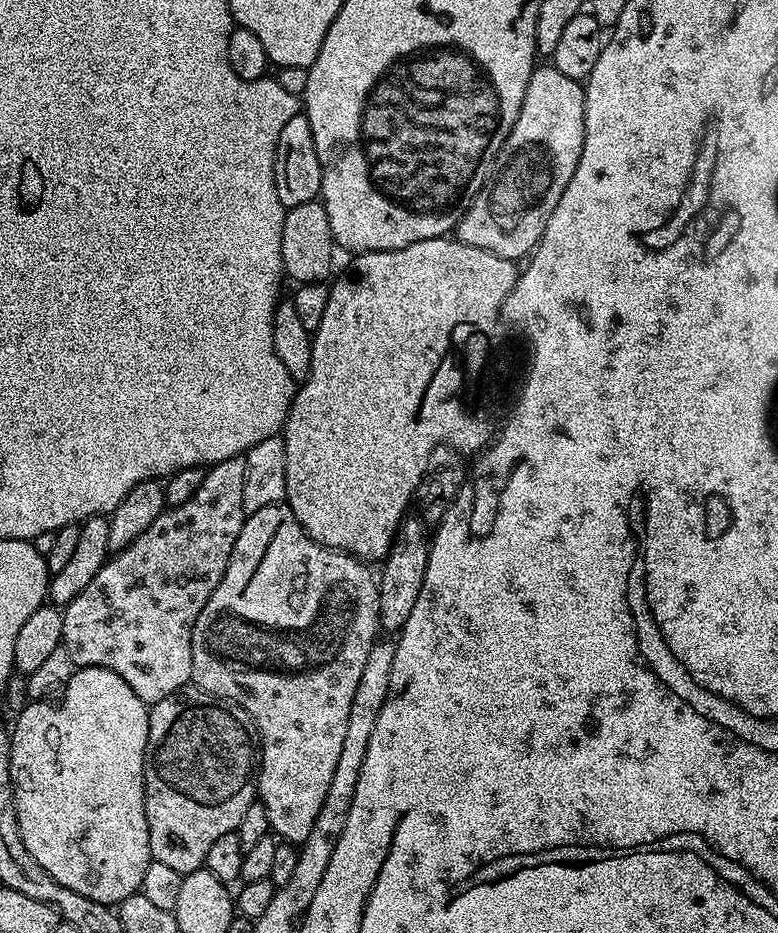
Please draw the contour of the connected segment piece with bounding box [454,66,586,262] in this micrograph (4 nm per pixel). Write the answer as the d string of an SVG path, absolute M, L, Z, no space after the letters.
M551 66L533 68L526 86L526 98L522 98L522 110L518 110L518 122L514 122L504 150L498 157L498 170L491 173L488 183L472 199L472 205L456 223L455 239L513 262L523 261L544 237L546 222L550 222L550 214L554 214L558 198L566 194L566 186L570 186L570 178L574 178L574 170L578 170L584 149L585 122L584 84L574 78L566 78L562 70Z

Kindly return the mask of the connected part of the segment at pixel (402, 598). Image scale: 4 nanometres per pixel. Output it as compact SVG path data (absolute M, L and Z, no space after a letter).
M405 515L404 521L398 526L394 542L388 555L384 557L378 568L378 606L380 607L380 628L383 631L399 634L406 626L406 618L414 610L414 602L418 602L418 594L422 594L422 582L426 578L430 532L419 515Z

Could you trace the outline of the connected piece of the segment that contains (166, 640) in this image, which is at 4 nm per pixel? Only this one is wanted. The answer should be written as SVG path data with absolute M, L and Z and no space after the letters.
M235 456L211 465L204 473L204 481L198 494L194 494L194 498L190 498L190 502L182 502L182 506L174 506L173 508L165 507L164 513L158 518L154 518L154 522L150 522L150 526L146 526L146 530L142 530L142 534L138 534L138 538L134 538L134 542L130 546L126 546L121 552L109 555L102 570L98 570L98 574L94 574L90 586L86 586L86 590L82 590L82 594L78 594L78 598L74 598L74 602L63 605L62 646L66 650L66 654L70 654L77 669L105 668L106 670L114 670L114 674L118 674L118 678L122 678L122 682L126 682L126 686L130 686L130 690L134 690L134 694L138 694L138 698L142 698L142 702L149 706L156 704L170 694L181 691L191 681L194 622L198 622L198 614L202 614L202 606L206 606L210 594L214 594L218 582L222 582L222 574L226 574L226 566L230 562L234 542L244 525L245 512L242 506L242 494L247 474L246 464L244 456Z

